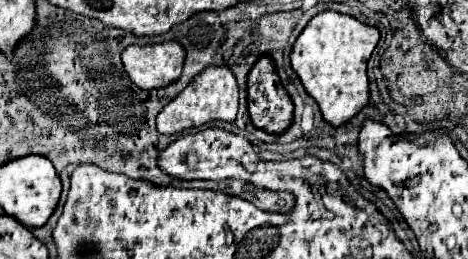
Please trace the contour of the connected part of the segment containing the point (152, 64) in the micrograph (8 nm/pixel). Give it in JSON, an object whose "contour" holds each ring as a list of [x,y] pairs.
{"contour":[[[176,41],[158,45],[128,45],[122,63],[134,85],[140,89],[158,89],[176,81],[182,73],[186,51]]]}

